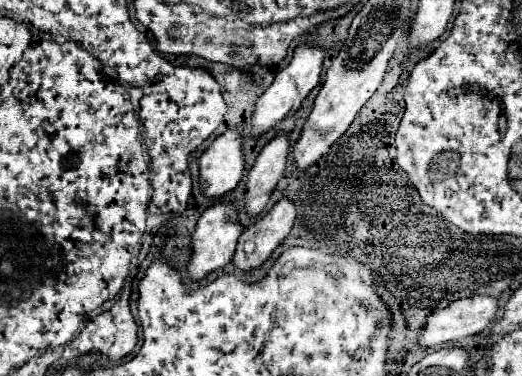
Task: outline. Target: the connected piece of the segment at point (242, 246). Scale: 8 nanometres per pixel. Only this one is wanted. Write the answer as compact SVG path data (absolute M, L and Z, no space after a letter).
M289 199L279 201L267 215L261 217L261 221L241 233L233 255L233 265L243 273L259 269L287 239L295 215L295 207Z

